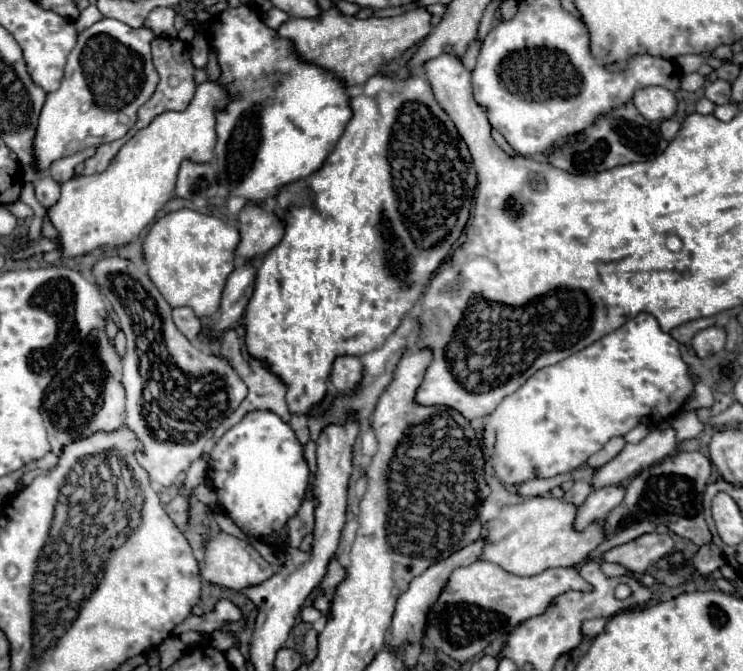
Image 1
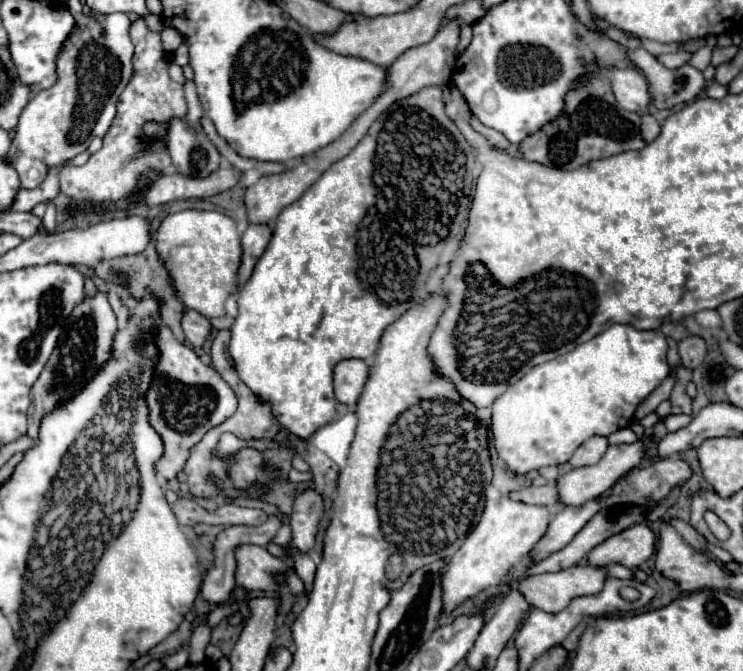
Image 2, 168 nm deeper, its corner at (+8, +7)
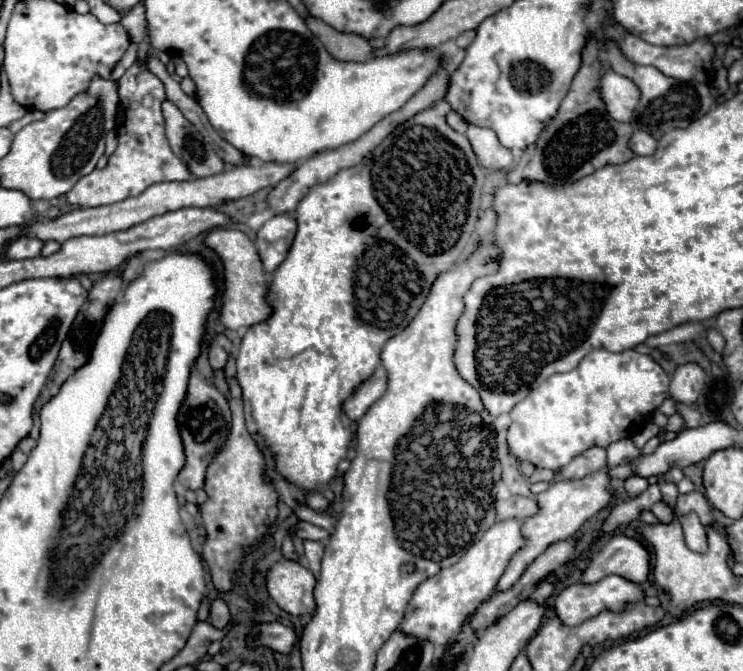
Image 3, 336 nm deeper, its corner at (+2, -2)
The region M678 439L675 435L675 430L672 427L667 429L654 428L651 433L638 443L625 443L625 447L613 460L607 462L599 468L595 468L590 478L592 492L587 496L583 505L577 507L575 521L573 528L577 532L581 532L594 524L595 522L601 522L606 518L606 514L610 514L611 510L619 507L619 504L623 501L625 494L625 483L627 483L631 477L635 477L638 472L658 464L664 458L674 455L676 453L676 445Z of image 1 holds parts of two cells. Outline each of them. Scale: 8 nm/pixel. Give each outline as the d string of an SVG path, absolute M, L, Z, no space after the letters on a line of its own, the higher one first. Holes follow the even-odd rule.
M672 427L654 428L638 443L625 443L625 447L613 460L595 468L590 478L595 490L627 483L638 472L658 464L676 453L678 439Z
M625 484L607 486L600 490L593 489L583 505L577 507L573 528L581 532L591 524L601 522L606 518L606 514L610 514L611 510L619 507L624 494Z

